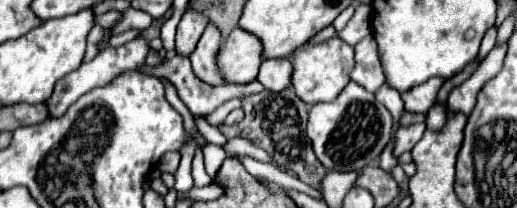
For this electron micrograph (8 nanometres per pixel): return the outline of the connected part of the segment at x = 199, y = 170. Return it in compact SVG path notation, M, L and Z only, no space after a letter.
M197 150L195 158L193 158L193 184L195 186L205 186L209 182L211 182L211 178L207 176L205 166L203 166L203 154L201 154L201 150Z

